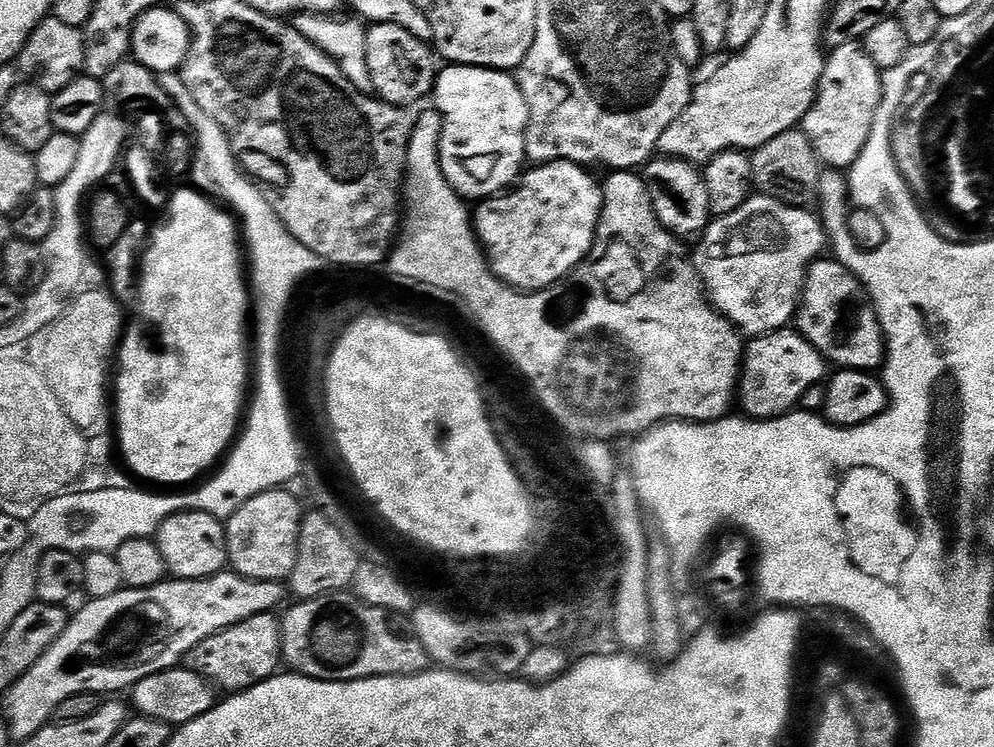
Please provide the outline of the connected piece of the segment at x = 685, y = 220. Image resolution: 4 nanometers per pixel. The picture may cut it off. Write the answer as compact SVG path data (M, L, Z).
M661 155L643 165L642 175L648 181L652 206L664 228L681 238L696 235L699 237L707 229L712 216L710 194L706 190L706 182L697 165L686 160L678 160L675 156Z

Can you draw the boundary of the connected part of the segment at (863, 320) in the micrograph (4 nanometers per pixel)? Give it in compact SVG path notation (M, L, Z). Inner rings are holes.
M817 258L808 266L808 275L804 278L802 299L798 305L798 331L824 356L829 365L837 369L853 368L859 372L872 372L879 369L886 359L886 341L880 328L880 319L872 307L868 293L864 291L860 279L855 276L847 263Z

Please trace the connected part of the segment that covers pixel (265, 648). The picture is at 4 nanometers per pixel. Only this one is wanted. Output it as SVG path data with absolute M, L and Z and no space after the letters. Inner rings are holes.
M270 612L246 618L241 624L200 641L190 653L192 671L205 676L217 689L225 688L228 694L243 692L277 675L279 668L276 667L281 664L280 620Z

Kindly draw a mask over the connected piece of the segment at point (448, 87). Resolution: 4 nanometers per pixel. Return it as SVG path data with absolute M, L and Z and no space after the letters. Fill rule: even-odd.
M448 64L439 69L436 77L435 100L435 111L442 118L440 165L455 192L469 201L479 202L497 195L505 187L504 172L509 172L513 178L521 175L526 164L524 135L528 129L528 107L515 75L498 72L495 68Z

